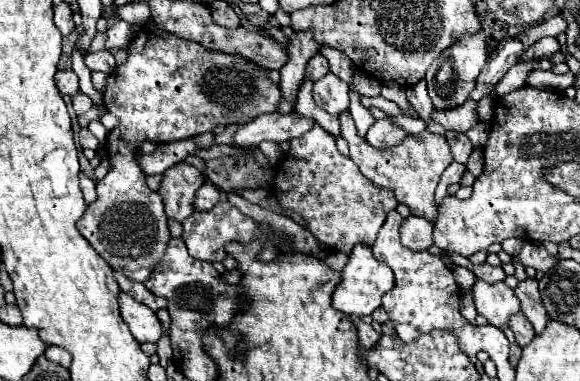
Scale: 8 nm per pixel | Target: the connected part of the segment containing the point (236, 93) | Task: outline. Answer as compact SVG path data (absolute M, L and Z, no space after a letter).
M155 23L143 25L143 29L137 33L135 41L129 45L127 51L129 51L127 61L109 75L109 83L103 91L105 109L117 115L121 121L117 129L109 131L105 143L107 155L111 159L111 171L97 183L97 201L87 207L83 217L77 221L77 229L89 241L89 245L95 251L99 251L99 255L107 261L111 269L125 271L125 275L133 281L145 281L147 275L151 275L155 265L161 261L171 235L167 227L167 215L163 211L163 201L159 193L147 187L145 173L135 161L139 145L143 141L169 143L169 141L189 139L205 131L213 131L217 125L249 123L251 119L263 115L261 111L269 113L277 111L283 97L279 85L267 79L263 67L239 55L211 53L203 49L199 43L189 43L159 29Z

